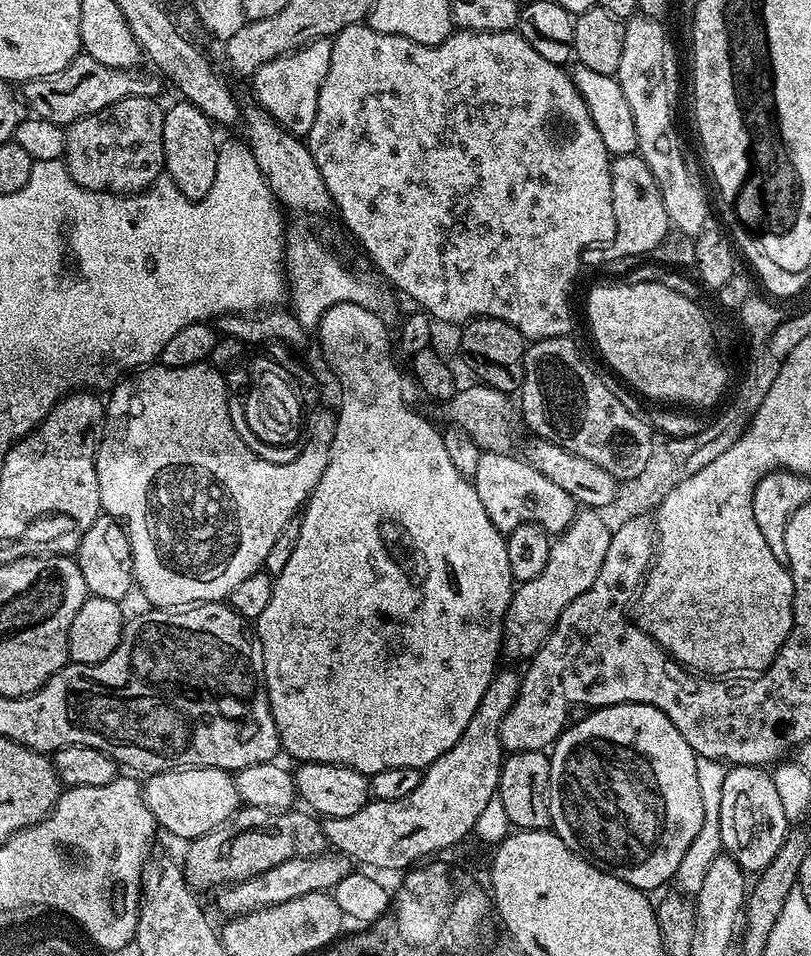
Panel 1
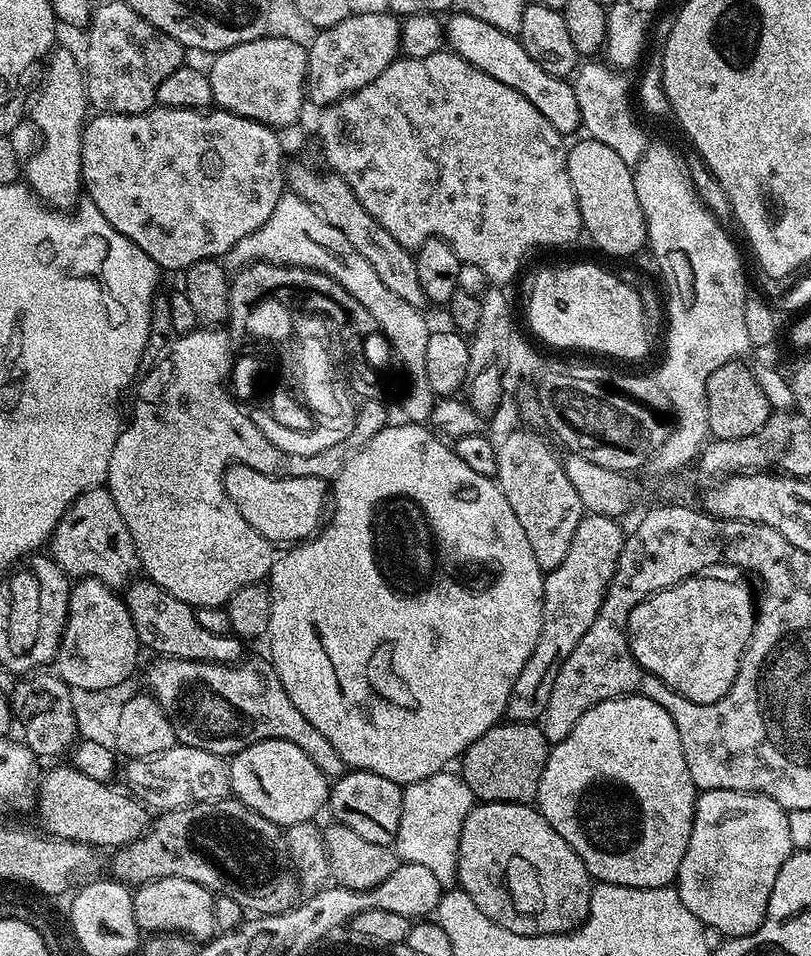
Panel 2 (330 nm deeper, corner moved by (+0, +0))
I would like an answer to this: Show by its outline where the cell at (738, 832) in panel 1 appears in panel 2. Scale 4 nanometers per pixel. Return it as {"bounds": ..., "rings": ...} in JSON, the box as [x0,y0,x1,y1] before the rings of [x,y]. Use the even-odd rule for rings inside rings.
{"bounds":[674,791,793,938],"rings":[[[701,791],[696,798],[690,842],[686,854],[682,854],[682,866],[678,866],[674,887],[682,902],[686,902],[686,910],[690,910],[705,928],[718,930],[724,938],[748,936],[764,920],[774,890],[774,878],[778,878],[778,870],[782,870],[793,851],[788,812],[778,802],[758,792]]]}

